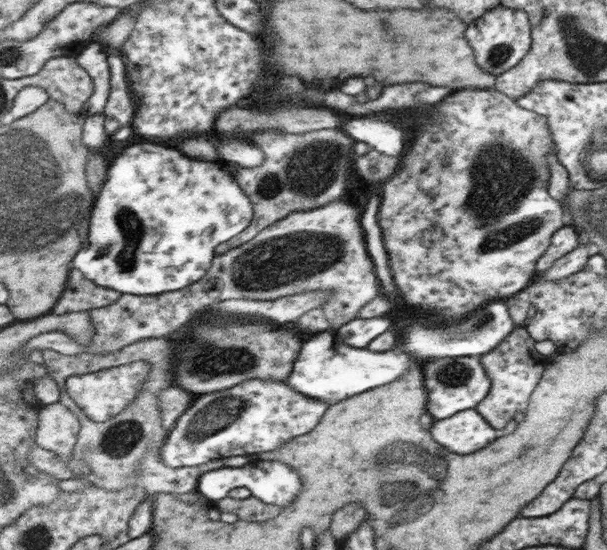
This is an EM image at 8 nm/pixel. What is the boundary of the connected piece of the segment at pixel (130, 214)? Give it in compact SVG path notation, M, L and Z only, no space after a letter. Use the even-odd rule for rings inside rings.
M155 143L133 145L110 164L109 177L88 226L90 235L75 265L94 285L124 294L157 295L182 290L209 271L210 263L217 257L215 248L241 233L252 218L249 199L217 163L191 159L182 151Z

